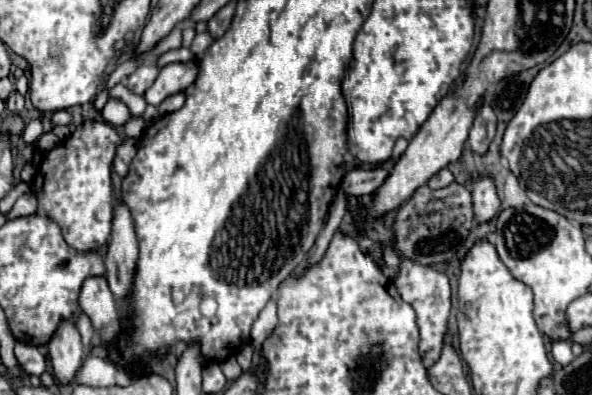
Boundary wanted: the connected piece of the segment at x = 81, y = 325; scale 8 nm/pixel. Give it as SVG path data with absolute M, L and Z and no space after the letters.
M79 314L77 318L77 330L83 338L83 344L89 348L91 342L93 342L93 326L91 326L91 320L85 316L85 314Z

